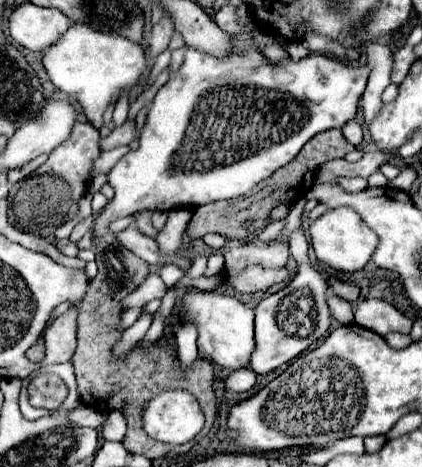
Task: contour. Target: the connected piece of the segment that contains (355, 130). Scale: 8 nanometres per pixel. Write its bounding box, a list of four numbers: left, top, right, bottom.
[341,119,363,147]

